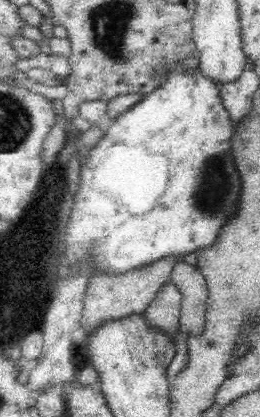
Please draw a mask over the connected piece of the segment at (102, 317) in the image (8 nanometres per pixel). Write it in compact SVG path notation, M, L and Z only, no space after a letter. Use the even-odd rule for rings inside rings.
M173 256L164 258L159 262L127 271L119 275L95 274L89 279L87 289L84 292L83 308L77 328L83 331L83 344L92 334L95 334L105 323L123 320L129 315L141 315L147 307L155 300L159 289L165 283L171 282L171 274L174 263L177 261Z

